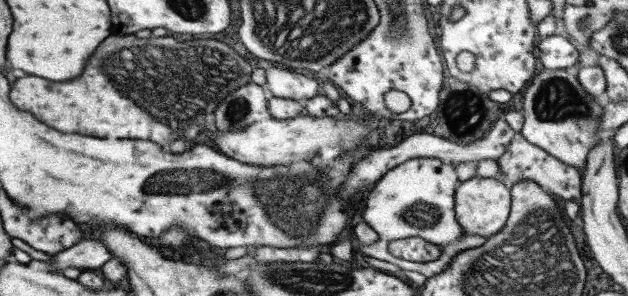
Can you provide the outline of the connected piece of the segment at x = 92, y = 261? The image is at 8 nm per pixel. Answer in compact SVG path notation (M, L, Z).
M86 237L76 245L55 253L49 263L60 273L68 267L94 269L102 267L113 255L99 239Z

